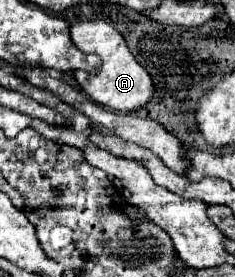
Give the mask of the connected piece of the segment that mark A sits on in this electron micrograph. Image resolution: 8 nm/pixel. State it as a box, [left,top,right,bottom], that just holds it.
[71,20,155,112]

